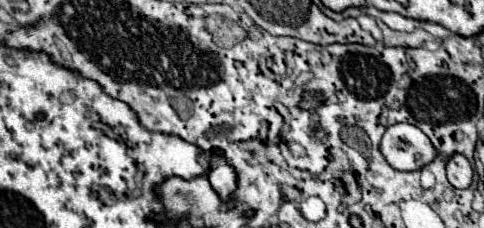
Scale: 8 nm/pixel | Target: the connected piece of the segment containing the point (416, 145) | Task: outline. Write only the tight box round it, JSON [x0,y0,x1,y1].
[380,123,438,171]

